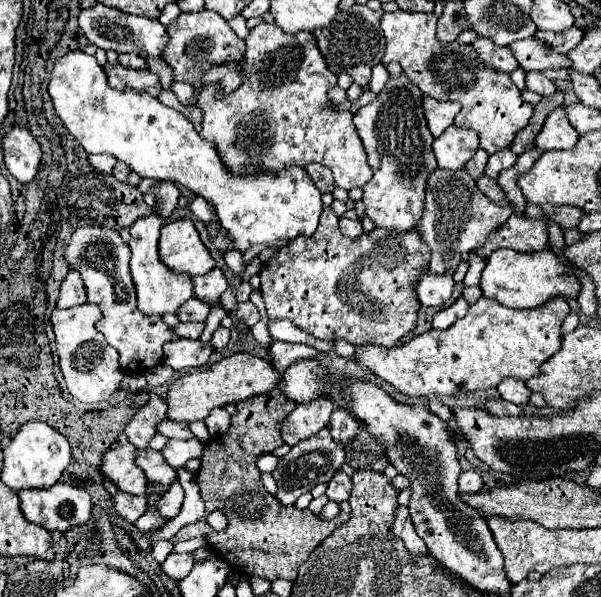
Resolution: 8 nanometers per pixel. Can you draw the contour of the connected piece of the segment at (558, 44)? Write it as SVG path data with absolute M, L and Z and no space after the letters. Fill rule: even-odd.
M571 27L563 33L549 33L549 31L537 31L535 39L543 41L553 53L567 53L569 49L573 49L573 45L577 45L577 41L581 41L583 37L583 29Z

